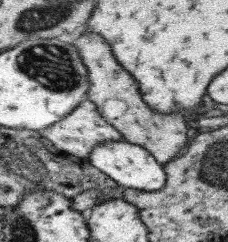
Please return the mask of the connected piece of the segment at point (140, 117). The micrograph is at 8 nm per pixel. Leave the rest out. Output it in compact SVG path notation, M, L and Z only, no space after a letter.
M79 31L75 34L72 45L78 49L80 59L88 71L86 98L94 103L104 121L120 133L124 141L142 146L158 164L166 167L166 162L176 158L182 146L186 146L186 117L183 112L174 112L168 116L152 112L150 106L142 102L137 82L116 64L108 44L98 34Z

